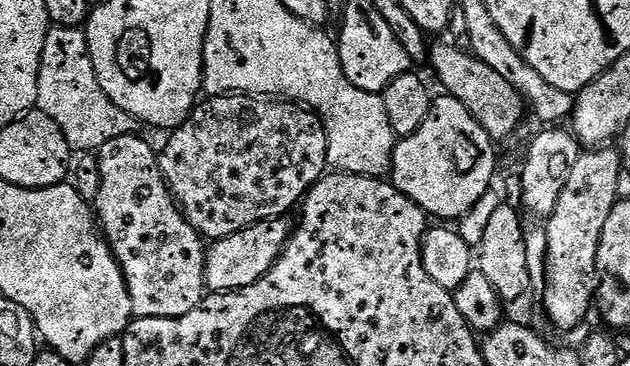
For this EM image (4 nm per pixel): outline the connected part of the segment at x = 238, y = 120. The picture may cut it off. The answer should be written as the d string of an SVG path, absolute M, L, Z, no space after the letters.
M214 95L197 102L187 119L171 132L172 135L164 143L164 151L159 152L160 172L164 175L164 182L168 184L176 206L180 208L184 219L205 240L215 241L225 239L239 231L245 231L250 225L261 223L267 219L279 219L287 216L292 206L299 204L308 191L319 179L324 178L329 170L328 165L328 134L324 128L324 120L295 103L281 101L271 97L257 97L255 95Z

